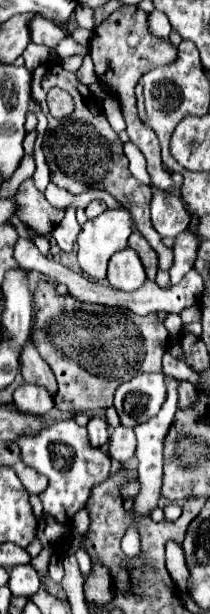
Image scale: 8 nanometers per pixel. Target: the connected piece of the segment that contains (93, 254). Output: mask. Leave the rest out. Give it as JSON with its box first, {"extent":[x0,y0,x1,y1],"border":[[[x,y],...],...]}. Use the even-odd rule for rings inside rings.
{"extent":[77,206,133,280],"border":[[[125,206],[121,208],[107,208],[101,216],[93,218],[93,220],[87,220],[83,224],[83,230],[79,234],[79,240],[77,240],[77,246],[79,246],[79,252],[77,252],[77,258],[79,258],[79,264],[81,268],[93,278],[93,280],[103,280],[105,274],[107,274],[107,262],[109,258],[123,250],[127,246],[127,238],[131,236],[133,232],[133,218],[129,214],[129,210]]]}

